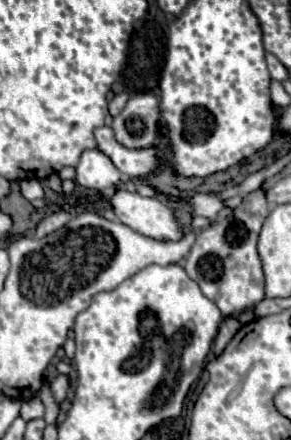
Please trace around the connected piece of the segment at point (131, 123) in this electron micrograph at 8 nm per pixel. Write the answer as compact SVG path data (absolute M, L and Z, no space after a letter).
M141 92L130 97L125 109L113 117L111 129L123 147L145 149L151 147L157 137L157 121L157 99L151 93Z

